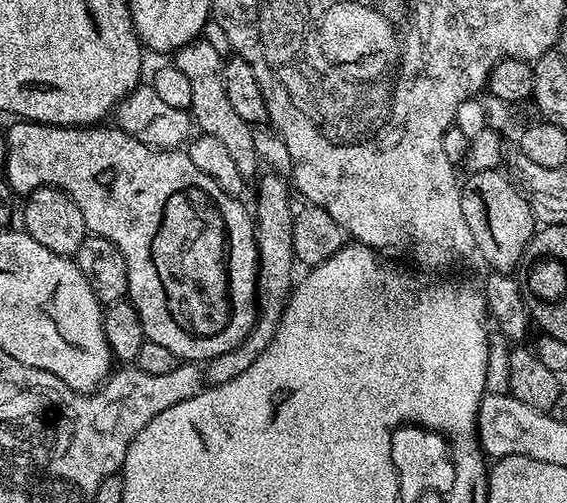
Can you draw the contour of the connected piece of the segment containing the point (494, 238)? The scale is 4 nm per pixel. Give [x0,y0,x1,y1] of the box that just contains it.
[461,169,535,272]

